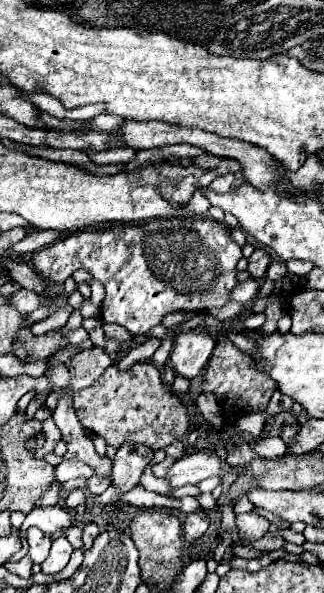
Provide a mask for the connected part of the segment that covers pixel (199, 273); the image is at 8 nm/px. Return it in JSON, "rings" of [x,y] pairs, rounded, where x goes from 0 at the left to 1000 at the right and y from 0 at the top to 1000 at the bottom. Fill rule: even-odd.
{"rings":[[[488,368],[438,381],[340,381],[315,388],[235,388],[160,415],[111,425],[99,445],[111,455],[191,479],[222,455],[259,452],[327,486],[327,503],[315,509],[321,543],[370,546],[401,563],[451,563],[457,553],[494,546],[494,540],[525,526],[630,526],[648,519],[691,516],[710,506],[710,489],[735,479],[728,442],[747,435],[747,418],[716,405],[710,391],[667,371],[642,368]]]}

